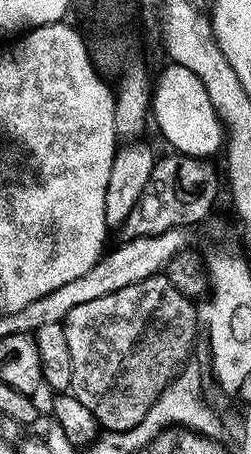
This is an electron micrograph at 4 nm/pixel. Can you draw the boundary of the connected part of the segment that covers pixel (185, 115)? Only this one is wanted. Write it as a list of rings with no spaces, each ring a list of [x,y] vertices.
[[[167,64],[167,67],[159,74],[153,82],[153,97],[150,103],[153,111],[153,122],[159,125],[159,130],[163,133],[163,138],[168,142],[172,151],[182,155],[190,155],[192,158],[206,159],[209,154],[215,154],[224,149],[225,127],[219,120],[219,114],[209,104],[209,96],[189,72],[189,68]]]

